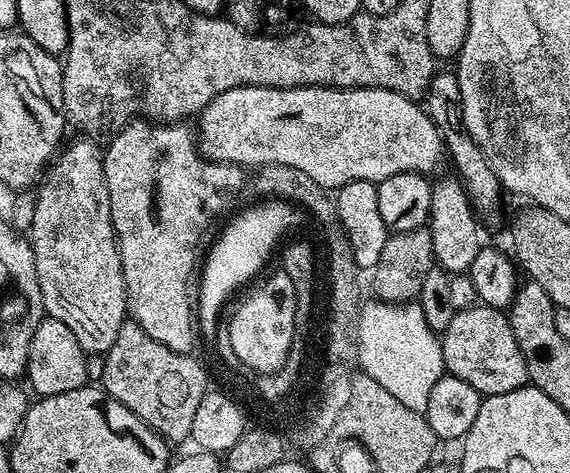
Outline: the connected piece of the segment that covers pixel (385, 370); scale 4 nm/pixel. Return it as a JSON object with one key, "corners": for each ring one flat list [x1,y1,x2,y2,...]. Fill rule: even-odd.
{"corners":[[371,302,361,306,357,321,356,359,359,370,368,374,394,397,398,397,406,409,427,412,430,389,434,389,434,385,438,385,446,373,437,332,426,325,426,317,419,302]]}

